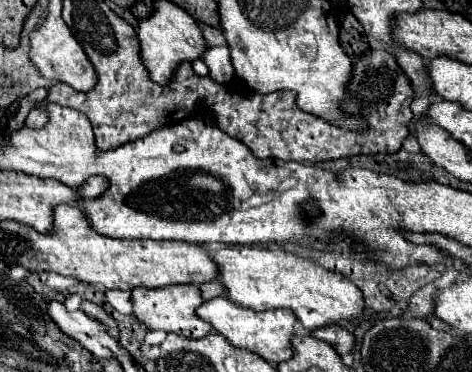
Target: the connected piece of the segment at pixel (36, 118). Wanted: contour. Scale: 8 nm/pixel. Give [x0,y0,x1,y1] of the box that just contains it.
[25,107,48,129]

